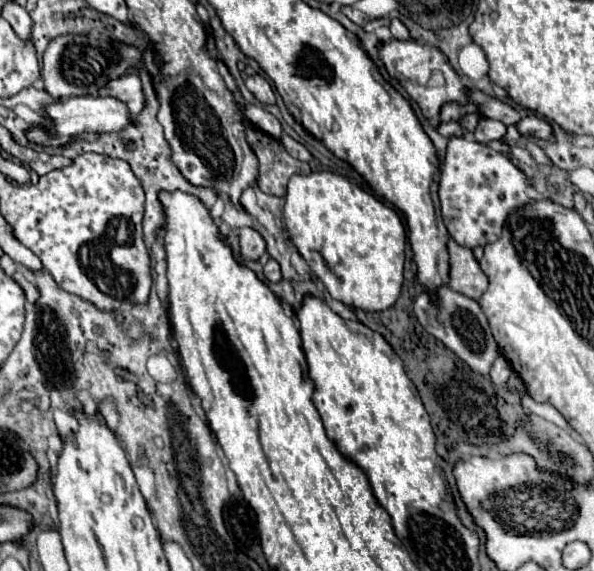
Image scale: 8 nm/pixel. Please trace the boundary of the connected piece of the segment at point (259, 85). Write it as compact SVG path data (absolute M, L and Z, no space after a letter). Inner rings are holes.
M259 74L247 76L247 78L245 78L245 86L247 86L247 90L249 90L261 104L275 104L275 94L273 94L271 84L269 84L265 78L261 78Z

